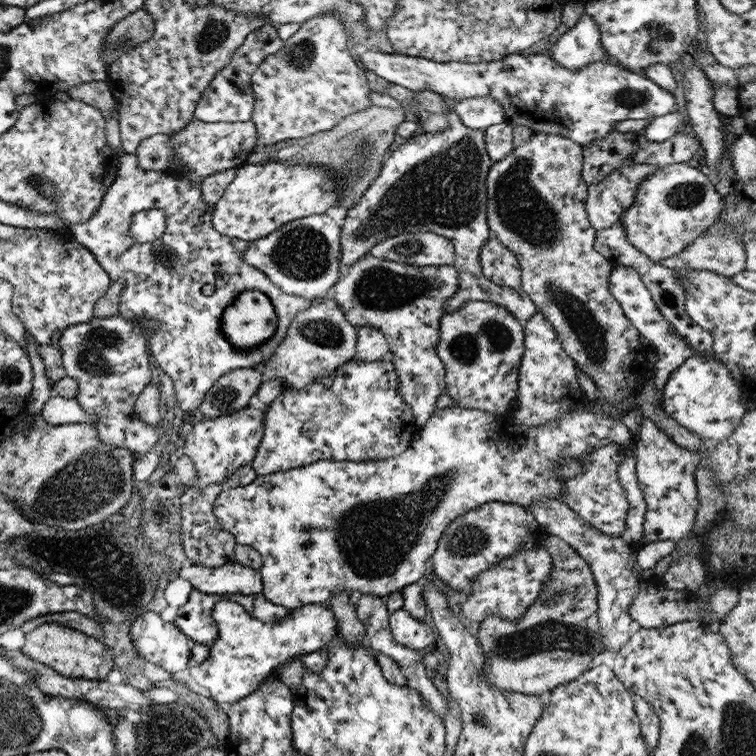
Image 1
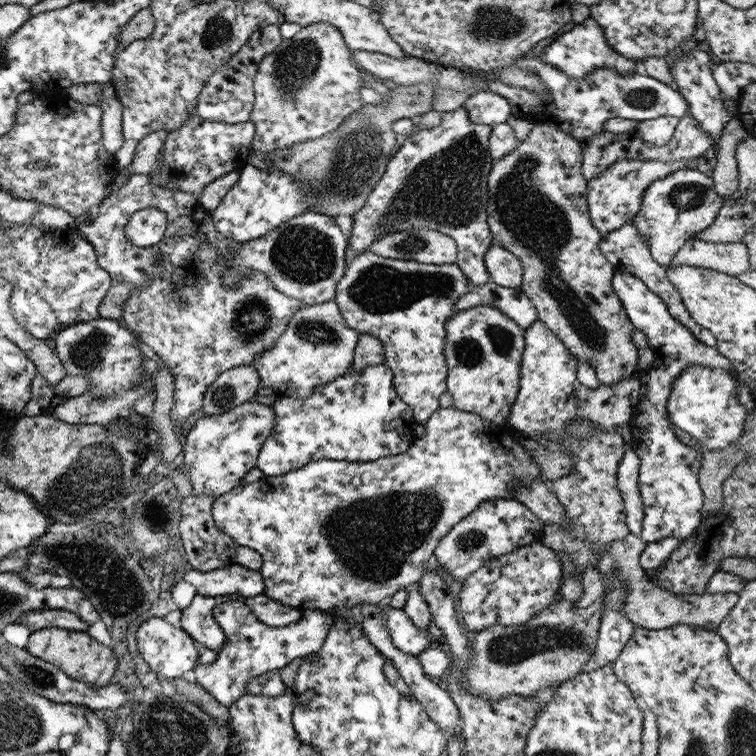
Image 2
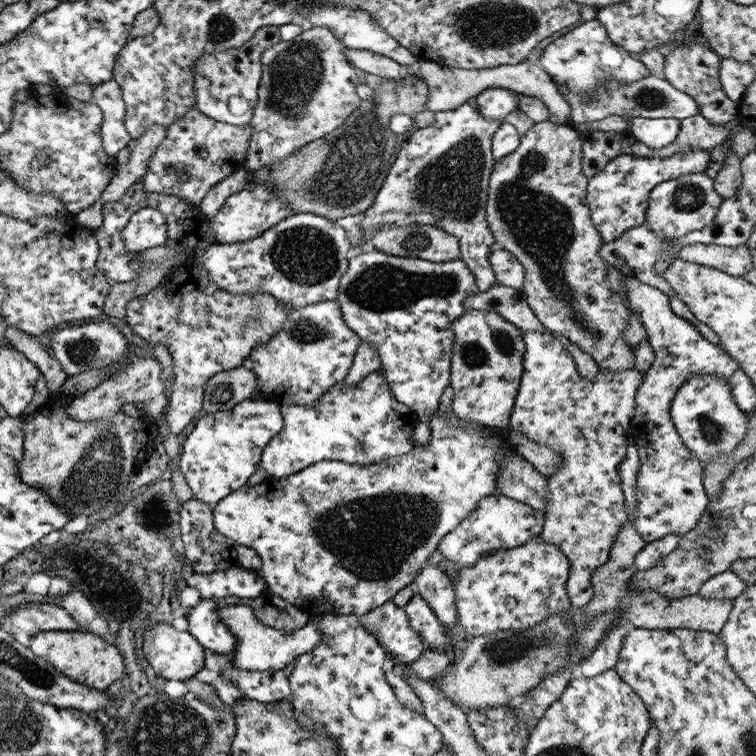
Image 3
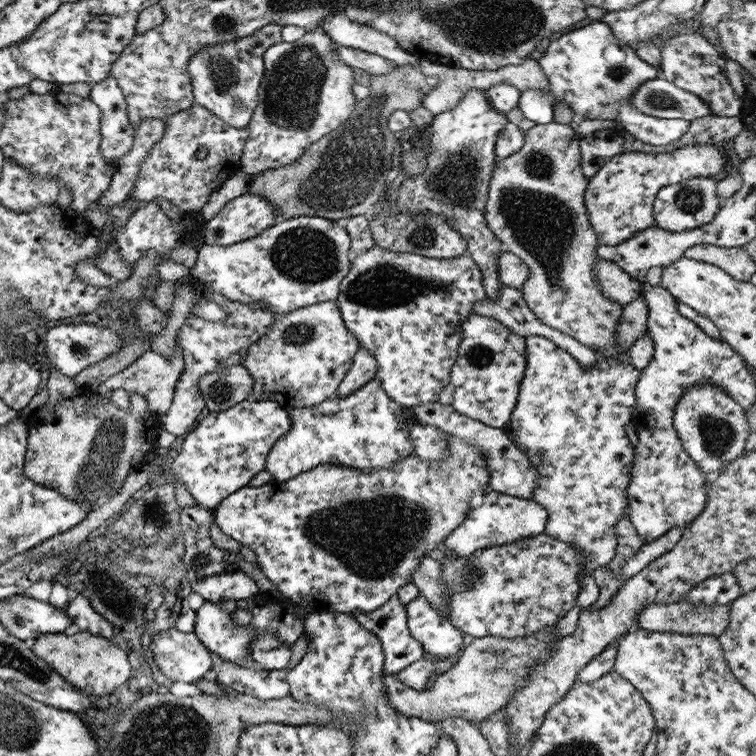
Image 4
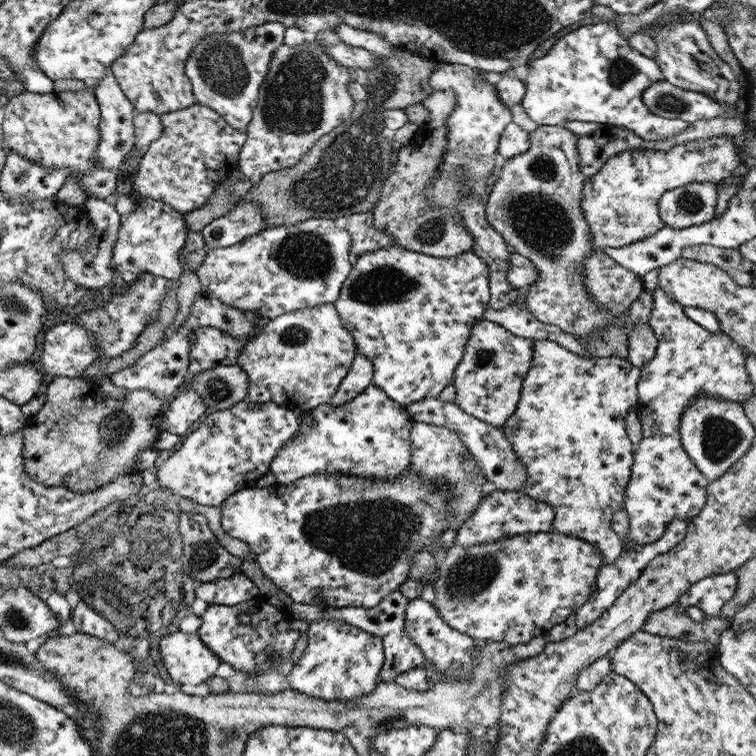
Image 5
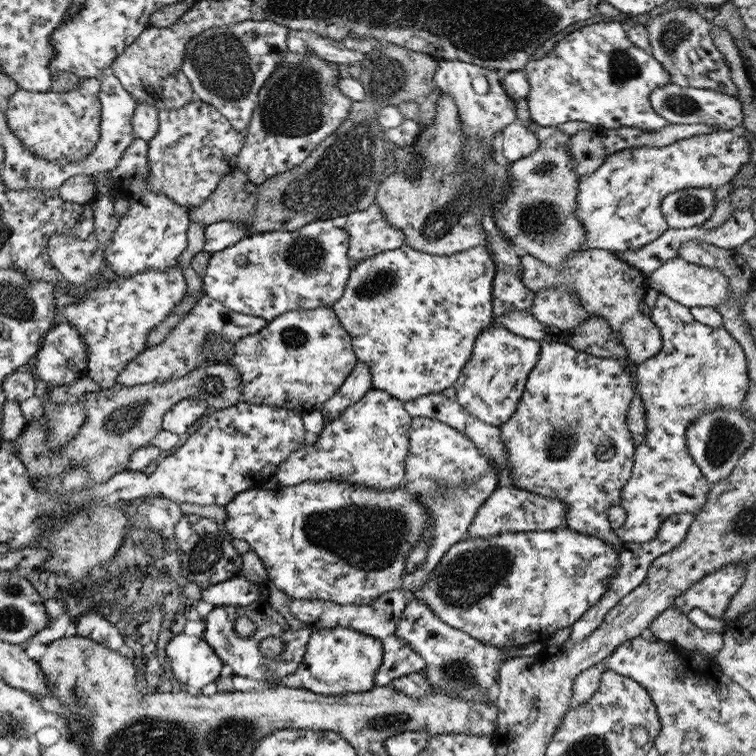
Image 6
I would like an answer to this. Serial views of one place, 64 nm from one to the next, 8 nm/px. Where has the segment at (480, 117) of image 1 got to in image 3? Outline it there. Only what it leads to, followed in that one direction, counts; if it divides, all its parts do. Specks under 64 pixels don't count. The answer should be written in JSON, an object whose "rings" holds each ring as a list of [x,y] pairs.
{"rings":[[[488,88],[475,94],[479,115],[503,121],[505,115],[517,108],[518,93],[507,88]]]}

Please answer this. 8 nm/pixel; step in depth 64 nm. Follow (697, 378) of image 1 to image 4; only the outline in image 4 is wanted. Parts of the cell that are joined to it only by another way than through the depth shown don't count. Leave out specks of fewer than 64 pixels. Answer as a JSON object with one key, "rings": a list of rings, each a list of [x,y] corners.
{"rings":[[[711,384],[691,386],[679,398],[673,410],[673,427],[680,440],[679,446],[707,476],[739,457],[750,434],[744,408]]]}

